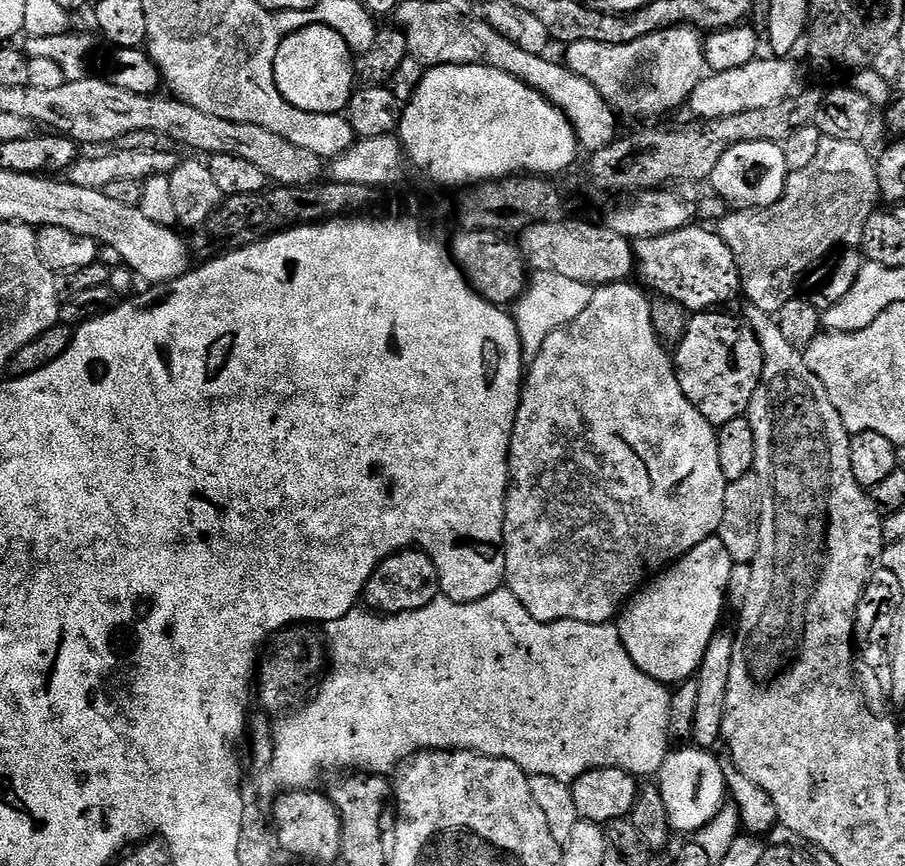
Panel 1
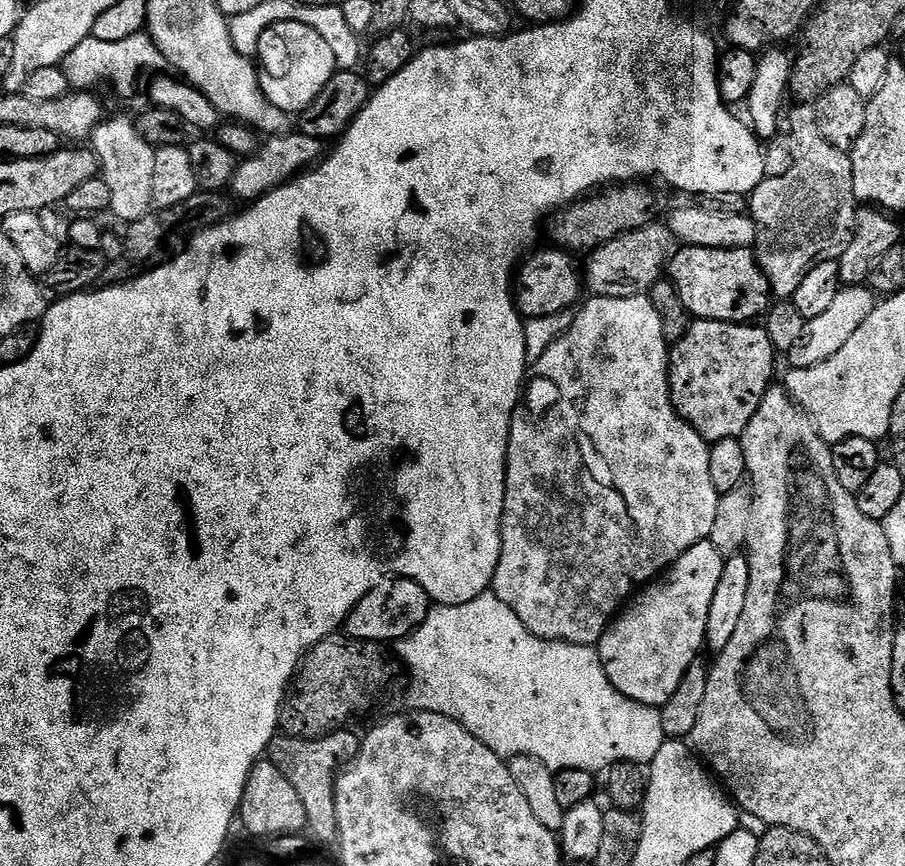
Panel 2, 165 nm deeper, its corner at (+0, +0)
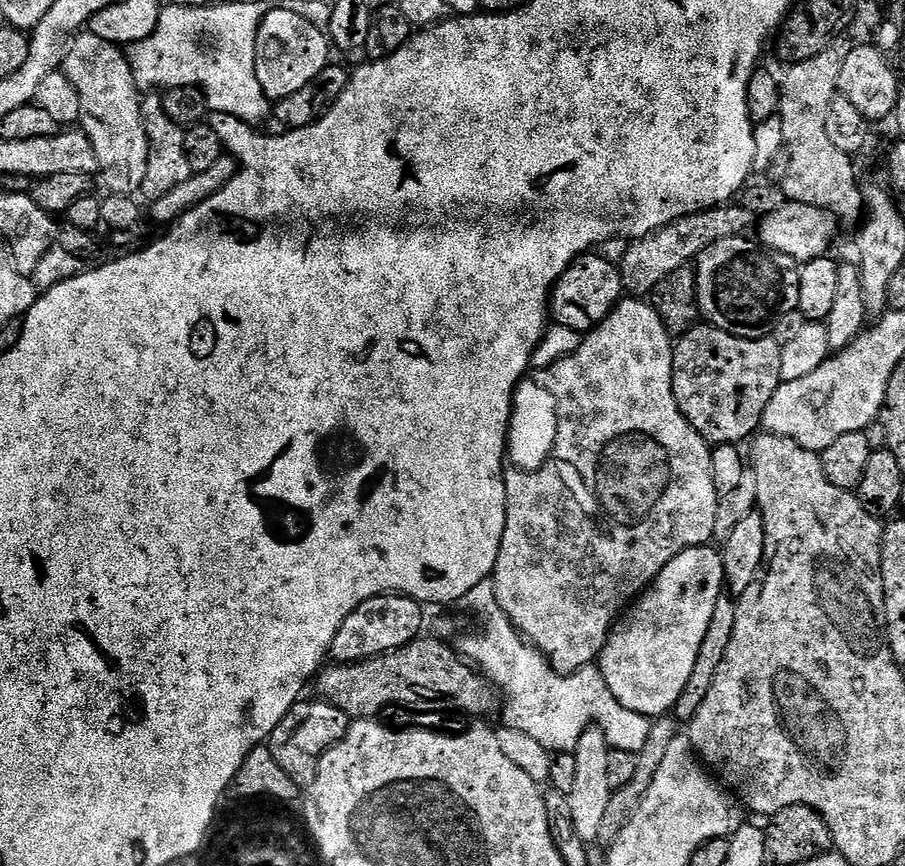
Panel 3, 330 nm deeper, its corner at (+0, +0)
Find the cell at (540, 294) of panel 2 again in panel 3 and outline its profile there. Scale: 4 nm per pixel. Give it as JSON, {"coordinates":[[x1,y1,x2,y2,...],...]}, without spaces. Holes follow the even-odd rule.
{"coordinates":[[600,254,579,256,552,287,552,295,548,301,552,324,570,326,570,330,587,334,593,332,620,303,626,289,617,261,596,255]]}

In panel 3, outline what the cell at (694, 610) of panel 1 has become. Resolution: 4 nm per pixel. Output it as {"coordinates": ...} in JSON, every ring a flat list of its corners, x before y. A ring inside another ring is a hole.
{"coordinates":[[712,546,687,548,678,558,666,562,651,588,612,625,598,667,606,686,610,686,610,694,626,710,659,718,675,709,690,674,694,674,702,638,710,630,710,617,725,588,723,555]]}

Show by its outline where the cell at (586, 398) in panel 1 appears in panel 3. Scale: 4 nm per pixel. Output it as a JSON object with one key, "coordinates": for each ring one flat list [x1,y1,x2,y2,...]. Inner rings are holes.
{"coordinates":[[624,298,617,304,593,332,581,339,578,350,555,366,556,386,552,391,558,404,566,409,558,420,558,436,554,456,543,466,532,472,524,471,511,462,504,467,506,482,507,522,502,534,502,546,498,554,496,569,490,577,496,594,496,605,510,618,510,622,529,644,539,648,549,664,558,672,581,672,595,665,600,658,604,643,612,625,622,613,662,574,666,562,678,558,682,550,707,545,715,534,715,516,718,514,721,497,714,490,714,478,710,470,712,457,710,445,686,422,678,402,674,398,672,385,672,349,674,340,664,325,664,320,655,303,647,304,644,298]]}

